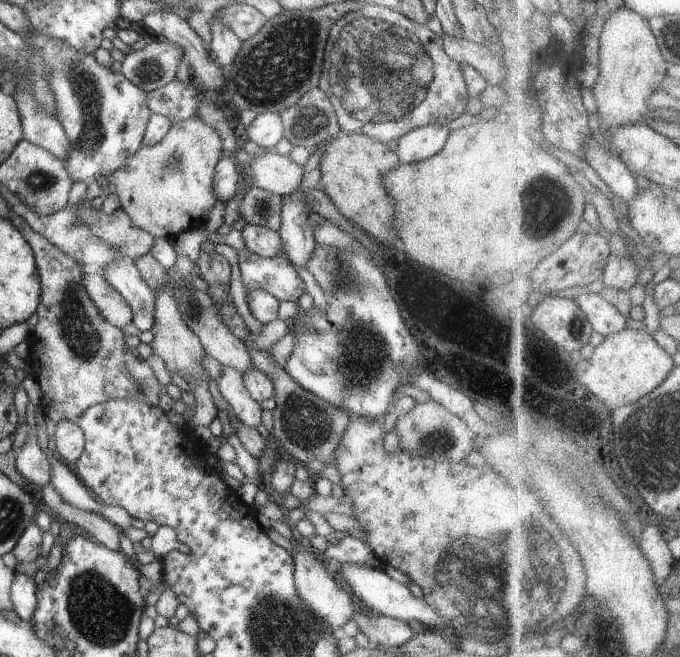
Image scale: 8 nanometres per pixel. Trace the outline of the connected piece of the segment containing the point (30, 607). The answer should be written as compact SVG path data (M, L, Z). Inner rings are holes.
M14 569L14 580L11 584L12 604L17 617L20 617L24 622L32 624L32 614L36 610L38 602L38 587L35 581L35 575L26 575L25 573Z

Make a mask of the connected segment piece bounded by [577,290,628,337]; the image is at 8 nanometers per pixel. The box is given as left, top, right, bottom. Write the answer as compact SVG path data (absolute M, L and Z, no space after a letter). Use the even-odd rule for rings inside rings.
M590 290L584 291L577 301L584 308L586 314L589 314L595 330L605 337L628 330L626 327L628 316L620 308L614 306L612 302L606 300L601 293L594 293Z

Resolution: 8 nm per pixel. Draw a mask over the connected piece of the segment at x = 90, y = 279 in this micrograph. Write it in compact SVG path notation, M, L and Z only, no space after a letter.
M85 274L80 284L88 293L88 298L92 300L94 306L110 324L123 329L132 322L132 309L121 294L118 294L118 291L114 290L109 282L106 282L103 275Z

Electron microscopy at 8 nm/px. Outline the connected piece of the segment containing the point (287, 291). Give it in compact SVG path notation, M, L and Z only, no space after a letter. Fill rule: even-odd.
M245 248L239 251L238 268L248 291L266 291L278 300L294 303L307 292L302 278L285 254L264 258Z

